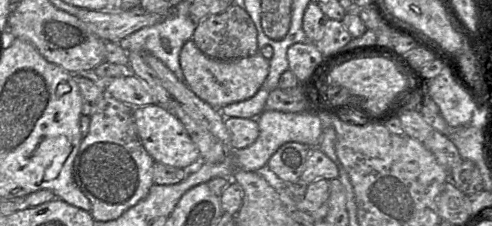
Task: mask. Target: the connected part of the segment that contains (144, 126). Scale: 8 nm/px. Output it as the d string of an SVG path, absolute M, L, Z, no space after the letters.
M157 104L146 105L135 107L133 114L139 139L154 162L183 170L190 170L200 163L197 146L168 108Z

